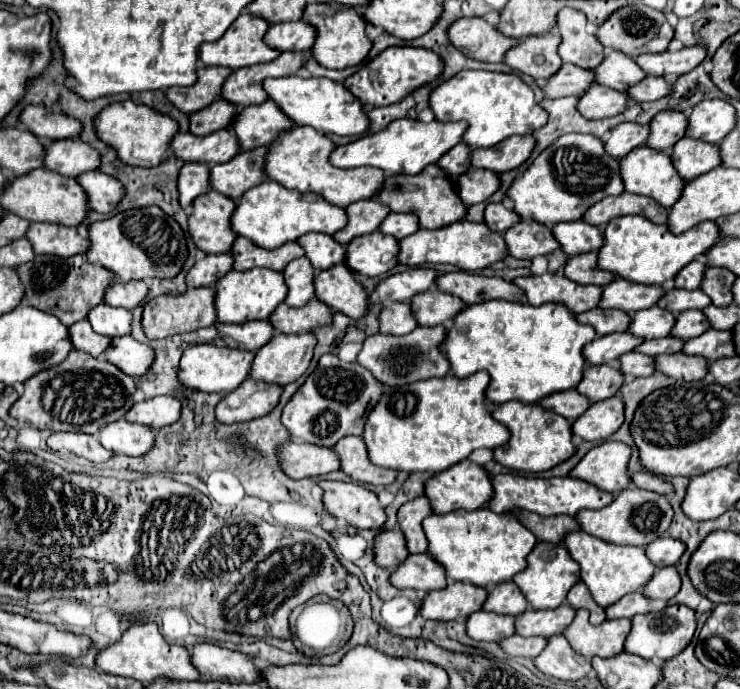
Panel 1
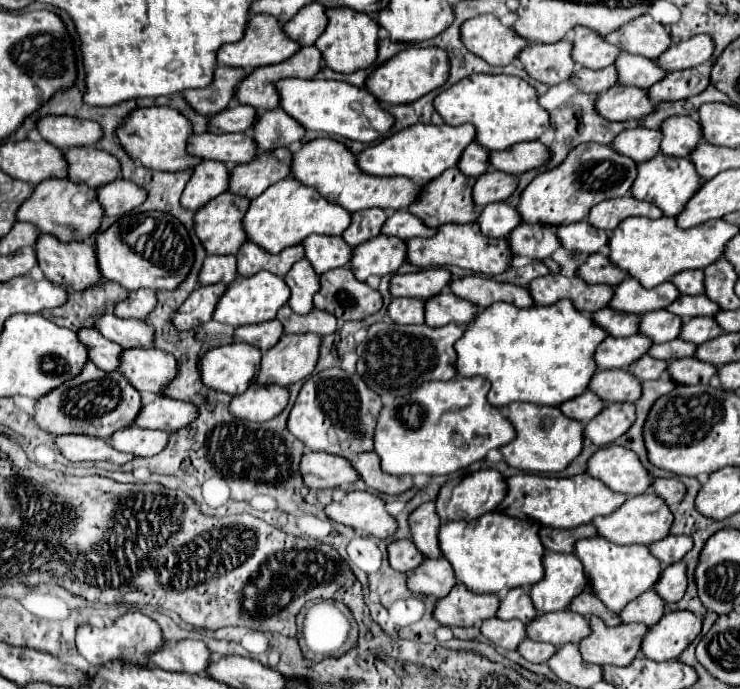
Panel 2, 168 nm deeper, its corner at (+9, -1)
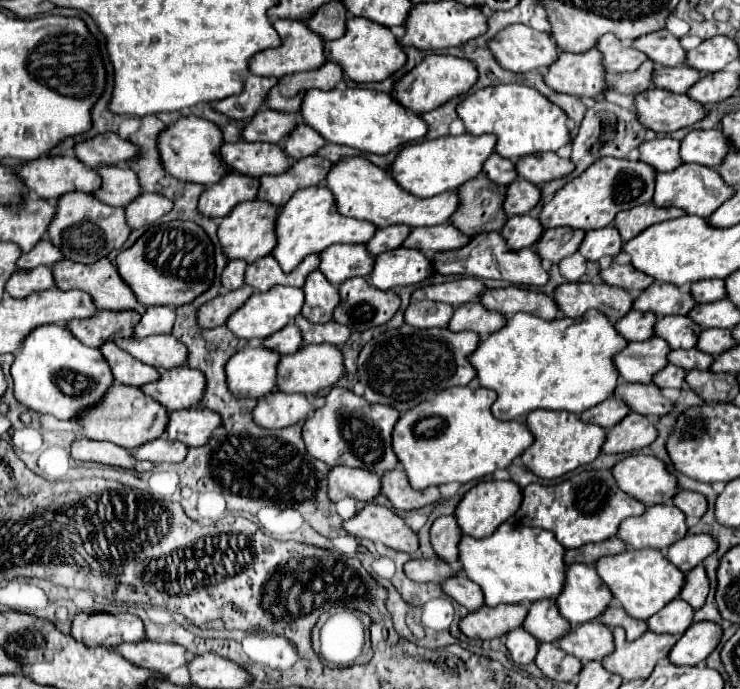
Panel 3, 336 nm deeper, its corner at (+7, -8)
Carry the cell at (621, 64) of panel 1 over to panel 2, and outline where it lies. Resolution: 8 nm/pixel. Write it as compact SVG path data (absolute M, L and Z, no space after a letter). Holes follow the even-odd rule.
M623 53L623 57L615 61L615 67L619 69L619 83L639 85L643 89L649 89L667 75L667 71L661 69L657 61L631 53Z

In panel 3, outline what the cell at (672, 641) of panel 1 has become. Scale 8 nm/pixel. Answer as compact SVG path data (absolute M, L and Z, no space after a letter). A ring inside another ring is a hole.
M693 622L689 630L669 650L669 662L675 666L701 664L719 644L721 626L715 622Z

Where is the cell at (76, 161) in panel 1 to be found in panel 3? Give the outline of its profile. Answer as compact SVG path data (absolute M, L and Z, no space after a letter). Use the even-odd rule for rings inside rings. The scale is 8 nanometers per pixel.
M101 166L95 168L101 176L101 188L93 192L97 200L103 200L111 206L127 206L129 200L133 200L139 192L139 180L131 168L125 166Z

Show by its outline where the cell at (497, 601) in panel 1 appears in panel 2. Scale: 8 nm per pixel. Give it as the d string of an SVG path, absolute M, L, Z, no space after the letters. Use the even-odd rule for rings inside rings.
M529 587L511 589L503 597L503 605L499 607L499 613L497 613L499 619L519 619L523 623L531 623L537 615L539 615L539 611L535 609L535 605L531 601Z

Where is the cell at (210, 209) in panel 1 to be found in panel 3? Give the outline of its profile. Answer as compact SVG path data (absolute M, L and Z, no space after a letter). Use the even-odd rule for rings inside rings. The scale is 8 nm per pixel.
M253 200L253 202L241 202L237 204L225 218L221 218L221 222L217 224L217 238L221 244L223 254L231 260L231 258L241 258L247 264L255 262L261 256L271 254L271 250L275 248L277 240L273 234L273 216L277 216L277 208L261 202L261 200Z

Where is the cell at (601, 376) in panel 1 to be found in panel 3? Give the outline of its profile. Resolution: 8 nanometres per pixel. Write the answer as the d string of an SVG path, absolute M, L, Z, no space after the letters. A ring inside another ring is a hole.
M617 384L615 396L625 400L625 406L631 412L655 418L671 410L671 400L663 398L655 384Z

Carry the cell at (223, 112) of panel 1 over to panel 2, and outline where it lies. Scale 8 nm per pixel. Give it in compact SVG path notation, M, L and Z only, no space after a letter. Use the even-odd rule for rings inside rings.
M231 105L231 109L225 109L219 115L213 115L209 121L211 133L243 133L249 131L257 121L257 109L249 105Z

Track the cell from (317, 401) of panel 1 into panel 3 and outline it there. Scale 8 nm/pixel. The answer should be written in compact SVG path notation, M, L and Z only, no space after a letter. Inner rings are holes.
M333 386L325 396L325 406L317 408L303 424L303 442L307 452L327 466L351 466L363 468L375 474L397 468L397 458L391 450L391 430L399 418L395 408L385 404L369 404L363 396L353 394L347 388Z

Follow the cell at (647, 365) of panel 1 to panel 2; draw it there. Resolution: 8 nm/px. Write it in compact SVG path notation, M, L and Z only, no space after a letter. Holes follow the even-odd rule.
M641 357L635 365L633 365L633 375L639 377L641 381L649 381L649 379L659 379L663 377L663 373L667 371L669 361L659 361L653 357Z

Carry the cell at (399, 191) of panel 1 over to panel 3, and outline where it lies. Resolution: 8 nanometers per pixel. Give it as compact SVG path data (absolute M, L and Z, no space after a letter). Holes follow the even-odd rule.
M481 174L469 180L469 184L463 184L461 190L457 190L457 196L461 196L461 208L457 210L457 216L449 220L449 224L461 228L461 232L467 236L501 230L505 224L505 214L501 210L501 202L505 198L503 186L493 184Z

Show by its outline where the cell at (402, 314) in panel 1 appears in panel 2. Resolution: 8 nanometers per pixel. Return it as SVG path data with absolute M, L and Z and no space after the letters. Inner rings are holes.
M397 297L387 309L393 323L419 325L425 321L425 301L413 297Z

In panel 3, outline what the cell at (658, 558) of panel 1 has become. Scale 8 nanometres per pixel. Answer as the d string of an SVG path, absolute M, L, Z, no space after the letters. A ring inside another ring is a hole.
M687 534L685 538L677 540L667 550L667 560L675 564L681 572L689 572L703 558L707 558L717 548L715 540L707 534Z

